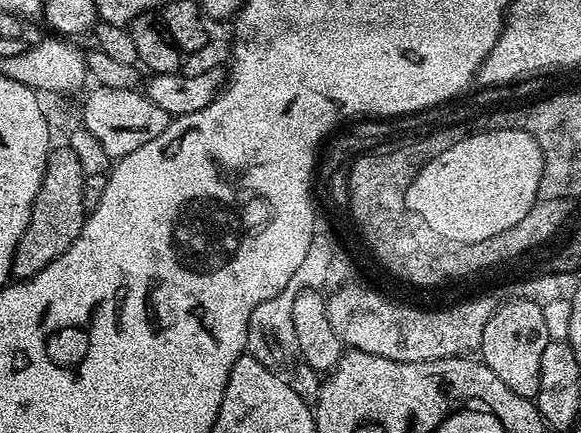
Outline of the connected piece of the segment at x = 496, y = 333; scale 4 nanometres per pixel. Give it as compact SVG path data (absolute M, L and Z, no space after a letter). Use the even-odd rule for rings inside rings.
M533 299L502 302L495 314L483 325L483 341L479 348L481 362L515 393L524 399L536 400L539 393L539 365L543 365L543 349L550 343L543 306Z

